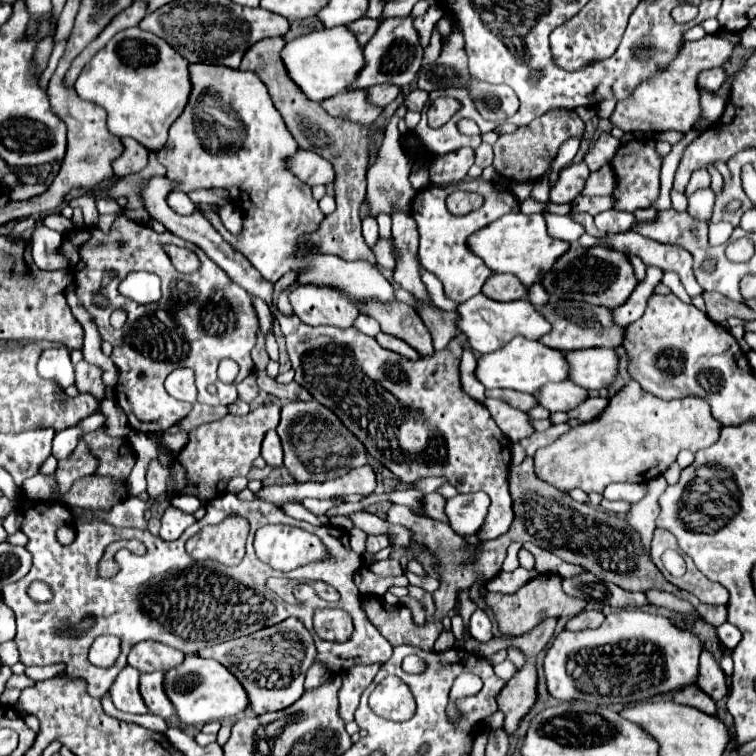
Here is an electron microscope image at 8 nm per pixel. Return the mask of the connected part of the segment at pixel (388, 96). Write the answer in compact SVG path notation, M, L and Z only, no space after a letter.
M377 84L373 88L369 88L369 102L371 104L377 104L377 106L387 106L389 102L393 102L401 92L401 86L395 86L395 84Z

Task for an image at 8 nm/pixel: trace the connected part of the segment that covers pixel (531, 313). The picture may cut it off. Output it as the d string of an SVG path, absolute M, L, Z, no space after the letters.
M477 294L459 306L459 314L461 314L461 320L457 326L461 332L467 334L469 346L475 354L487 354L491 350L499 350L517 334L539 340L541 336L551 332L551 324L547 322L547 318L529 300L497 302L487 298L485 294Z

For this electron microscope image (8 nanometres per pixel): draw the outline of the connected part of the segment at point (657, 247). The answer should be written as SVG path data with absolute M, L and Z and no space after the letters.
M625 232L615 236L615 246L621 252L633 252L641 256L641 260L649 266L661 266L661 270L675 270L681 276L683 286L687 288L689 296L703 294L703 288L697 284L695 274L693 274L693 256L681 248L681 246L671 246L671 244L661 244L655 240L649 240L637 232Z

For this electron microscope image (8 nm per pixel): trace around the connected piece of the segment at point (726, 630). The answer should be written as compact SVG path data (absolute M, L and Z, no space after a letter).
M725 622L725 624L721 624L717 630L719 630L721 644L723 644L725 648L731 648L731 650L733 650L733 648L739 644L739 640L741 640L741 632L739 632L739 628L735 628L733 624Z

